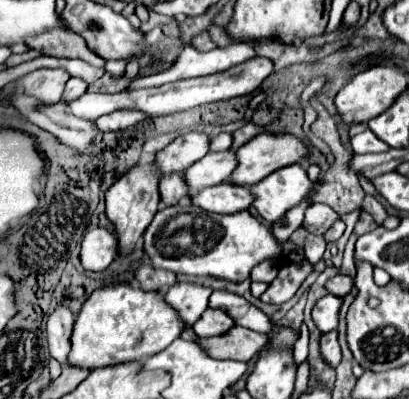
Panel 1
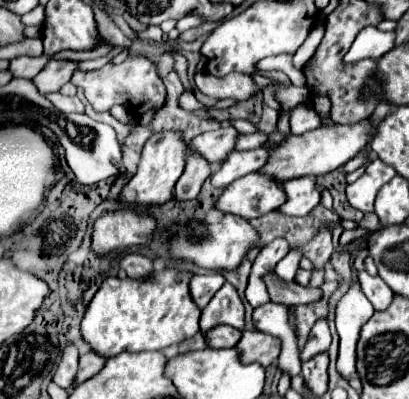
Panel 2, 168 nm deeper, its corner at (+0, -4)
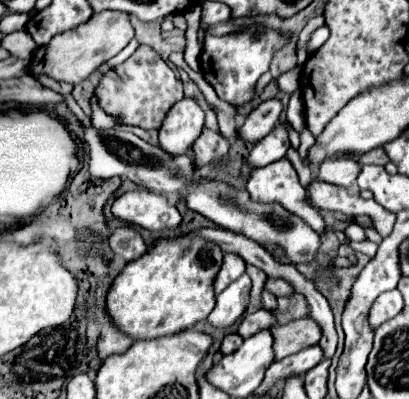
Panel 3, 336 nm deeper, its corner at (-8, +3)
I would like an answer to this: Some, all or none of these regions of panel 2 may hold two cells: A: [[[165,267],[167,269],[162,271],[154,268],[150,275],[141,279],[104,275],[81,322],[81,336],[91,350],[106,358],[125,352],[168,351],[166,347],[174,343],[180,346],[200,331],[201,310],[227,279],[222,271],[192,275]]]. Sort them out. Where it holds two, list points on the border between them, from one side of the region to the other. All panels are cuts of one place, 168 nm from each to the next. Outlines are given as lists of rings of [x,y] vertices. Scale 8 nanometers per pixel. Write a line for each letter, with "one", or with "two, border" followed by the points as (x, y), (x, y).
A: two, border (193, 275), (188, 283), (188, 287), (191, 298), (200, 310)

